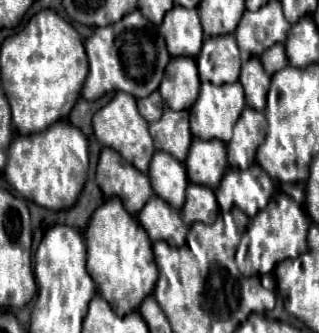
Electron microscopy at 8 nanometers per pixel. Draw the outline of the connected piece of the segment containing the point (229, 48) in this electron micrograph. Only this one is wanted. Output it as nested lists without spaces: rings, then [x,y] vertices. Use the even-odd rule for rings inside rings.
[[[217,35],[205,39],[205,45],[197,57],[200,81],[223,85],[237,81],[241,61],[233,35]]]

